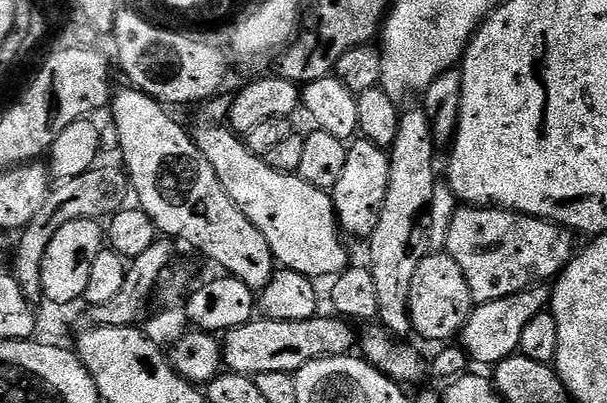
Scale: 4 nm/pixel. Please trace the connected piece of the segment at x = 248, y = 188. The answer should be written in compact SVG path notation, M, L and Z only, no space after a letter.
M205 126L209 127L192 132L199 153L207 157L211 169L215 169L215 177L219 177L219 185L223 185L227 197L235 201L243 217L247 217L247 221L251 221L251 225L267 237L274 260L284 270L322 281L340 275L350 266L349 251L341 240L343 228L337 221L330 192L307 185L307 181L303 181L298 174L279 173L279 169L271 169L265 158L251 153L244 138L238 137L228 126Z

